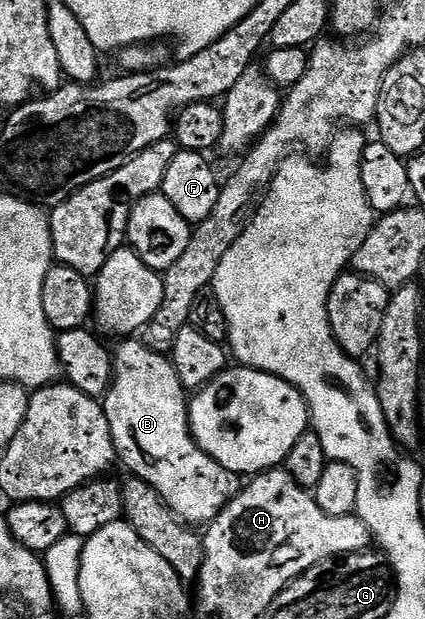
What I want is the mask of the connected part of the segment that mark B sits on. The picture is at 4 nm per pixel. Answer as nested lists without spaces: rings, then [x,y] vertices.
[[[126,337],[121,340],[122,343],[117,348],[113,348],[112,354],[114,357],[114,381],[110,384],[109,391],[104,396],[104,406],[106,409],[106,416],[108,417],[108,425],[112,429],[112,441],[114,442],[114,450],[120,463],[130,470],[131,476],[137,477],[145,481],[152,489],[156,489],[156,493],[160,493],[160,497],[165,501],[174,514],[179,519],[191,524],[201,525],[209,524],[210,520],[215,519],[216,516],[222,511],[223,507],[234,498],[236,494],[236,476],[233,475],[228,469],[224,469],[224,465],[220,465],[212,457],[208,457],[208,453],[204,453],[204,449],[200,449],[200,445],[194,440],[194,434],[190,432],[190,409],[188,406],[188,392],[182,386],[180,377],[176,373],[173,362],[163,352],[154,351],[148,346],[145,341],[138,337]]]

